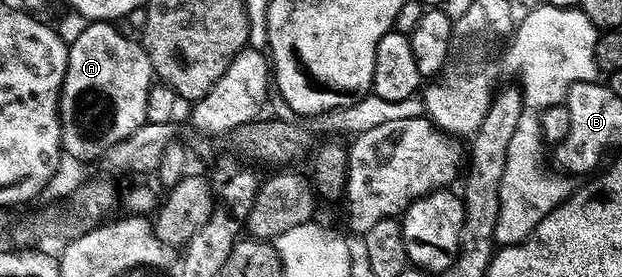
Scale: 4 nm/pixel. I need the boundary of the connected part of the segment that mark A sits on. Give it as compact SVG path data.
M96 21L85 26L71 40L68 45L68 67L64 75L64 83L62 90L58 96L58 118L60 119L60 135L62 136L62 148L67 158L75 157L78 161L90 161L93 159L101 159L110 147L116 147L116 143L120 143L120 139L128 139L128 135L132 135L132 131L136 131L139 127L146 124L146 108L148 107L148 91L152 82L155 80L154 68L148 59L148 55L142 49L141 44L137 40L134 41L130 37L125 37L117 28L117 24L108 21Z

